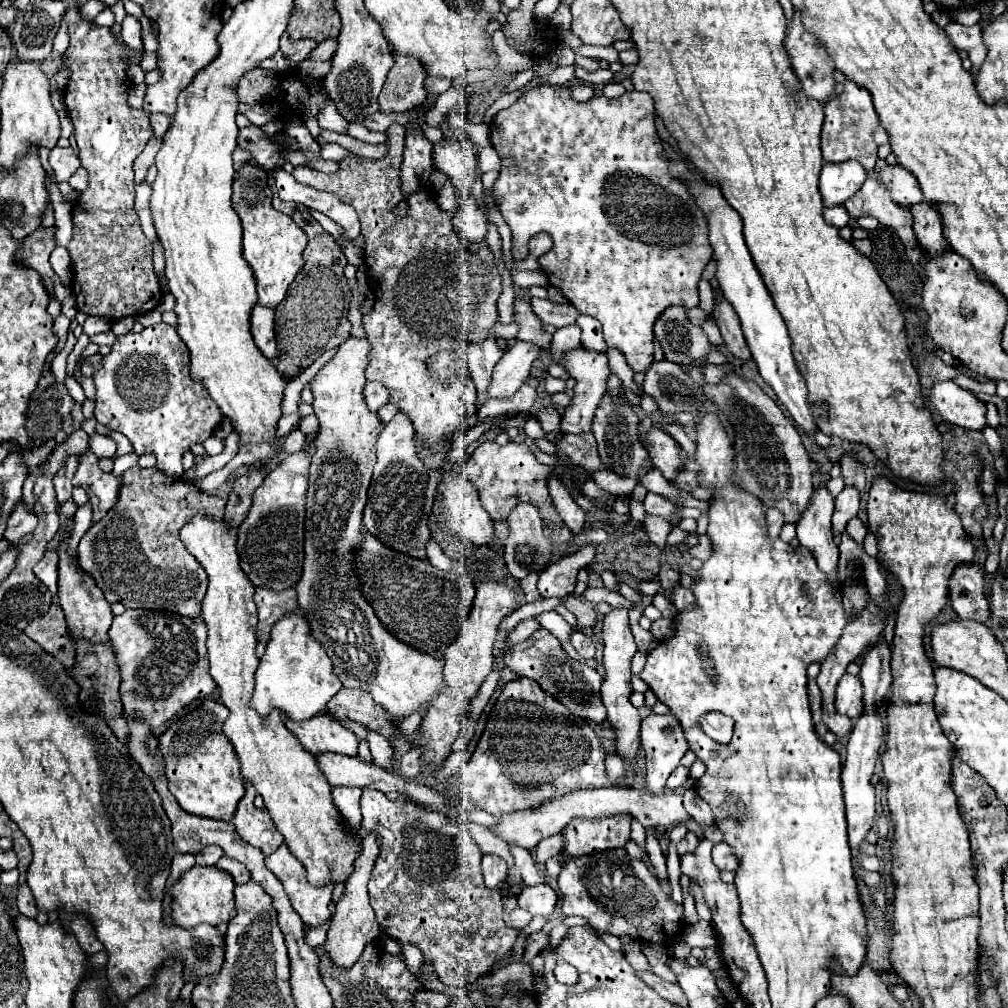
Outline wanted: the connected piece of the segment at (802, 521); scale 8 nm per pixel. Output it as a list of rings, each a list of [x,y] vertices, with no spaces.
[[[821,482],[813,488],[811,502],[801,512],[801,518],[797,520],[797,538],[799,544],[813,552],[817,558],[817,564],[821,570],[829,574],[829,580],[833,584],[841,584],[835,576],[835,566],[839,560],[839,548],[833,542],[831,532],[831,516],[835,510],[835,498],[829,492],[827,484]]]

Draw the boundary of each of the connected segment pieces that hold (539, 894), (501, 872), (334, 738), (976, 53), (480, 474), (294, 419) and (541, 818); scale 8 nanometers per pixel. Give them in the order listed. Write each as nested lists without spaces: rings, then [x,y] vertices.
[[[537,884],[537,886],[525,886],[519,894],[519,906],[527,910],[529,914],[537,916],[549,916],[555,908],[557,892],[549,884]]]
[[[483,856],[481,870],[485,876],[485,886],[489,890],[499,890],[501,882],[507,876],[507,864],[499,856]]]
[[[325,712],[303,722],[283,716],[283,722],[311,754],[339,752],[347,756],[357,756],[357,736]]]
[[[949,22],[943,30],[957,50],[967,50],[973,62],[973,72],[975,72],[981,66],[981,60],[985,60],[985,44],[981,40],[981,26],[979,24],[963,26],[959,22]]]
[[[511,440],[505,446],[499,446],[495,442],[483,442],[475,448],[473,456],[465,462],[465,474],[469,476],[469,480],[473,480],[479,488],[479,496],[483,506],[487,508],[489,516],[493,520],[497,520],[497,516],[509,516],[509,510],[519,502],[519,500],[527,500],[531,504],[535,504],[541,512],[541,518],[553,526],[553,534],[551,540],[555,544],[567,544],[571,540],[571,530],[563,528],[563,522],[551,502],[551,496],[547,492],[547,476],[553,470],[553,466],[541,464],[535,454],[527,448],[525,442],[515,442]]]
[[[297,412],[297,414],[289,414],[289,416],[281,416],[281,418],[279,418],[279,422],[277,422],[275,438],[277,438],[277,440],[281,440],[281,436],[287,436],[299,420],[301,420],[301,414],[299,414],[299,412]]]
[[[605,788],[605,790],[585,790],[585,792],[571,792],[569,796],[553,798],[547,804],[543,804],[537,810],[523,810],[523,812],[511,812],[499,816],[497,824],[489,826],[489,832],[493,832],[497,838],[505,842],[513,842],[517,846],[523,846],[531,850],[537,846],[543,838],[549,838],[553,834],[559,834],[561,828],[573,820],[573,818],[603,818],[611,814],[631,814],[635,816],[643,826],[677,826],[677,824],[689,824],[691,816],[685,812],[681,804],[679,792],[667,792],[661,796],[649,796],[647,792],[639,792],[635,788]]]

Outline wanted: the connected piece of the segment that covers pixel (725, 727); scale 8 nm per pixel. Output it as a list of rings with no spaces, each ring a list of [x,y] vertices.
[[[719,712],[705,714],[701,718],[701,728],[705,728],[705,734],[719,744],[727,744],[733,736],[733,720],[729,720],[729,716]]]

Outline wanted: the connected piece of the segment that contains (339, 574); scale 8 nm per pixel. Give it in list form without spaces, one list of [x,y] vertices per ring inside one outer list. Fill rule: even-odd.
[[[349,336],[343,344],[337,346],[337,354],[315,374],[311,382],[311,390],[315,396],[313,412],[319,418],[319,434],[315,438],[315,454],[311,458],[309,470],[309,490],[307,490],[307,514],[305,514],[305,566],[303,576],[297,584],[299,608],[303,608],[305,616],[311,622],[313,636],[321,640],[329,658],[335,664],[335,672],[345,688],[359,688],[373,696],[373,700],[391,716],[393,722],[401,722],[413,712],[429,710],[431,700],[445,690],[443,678],[443,662],[425,656],[421,652],[413,652],[413,648],[405,648],[399,644],[395,636],[389,636],[377,616],[373,616],[373,608],[365,604],[365,596],[355,592],[357,578],[353,576],[353,558],[351,552],[361,544],[361,528],[363,528],[363,506],[367,500],[367,488],[371,482],[371,472],[375,464],[375,442],[383,430],[379,414],[369,410],[365,402],[363,388],[367,384],[365,368],[369,364],[371,342],[367,338]]]

